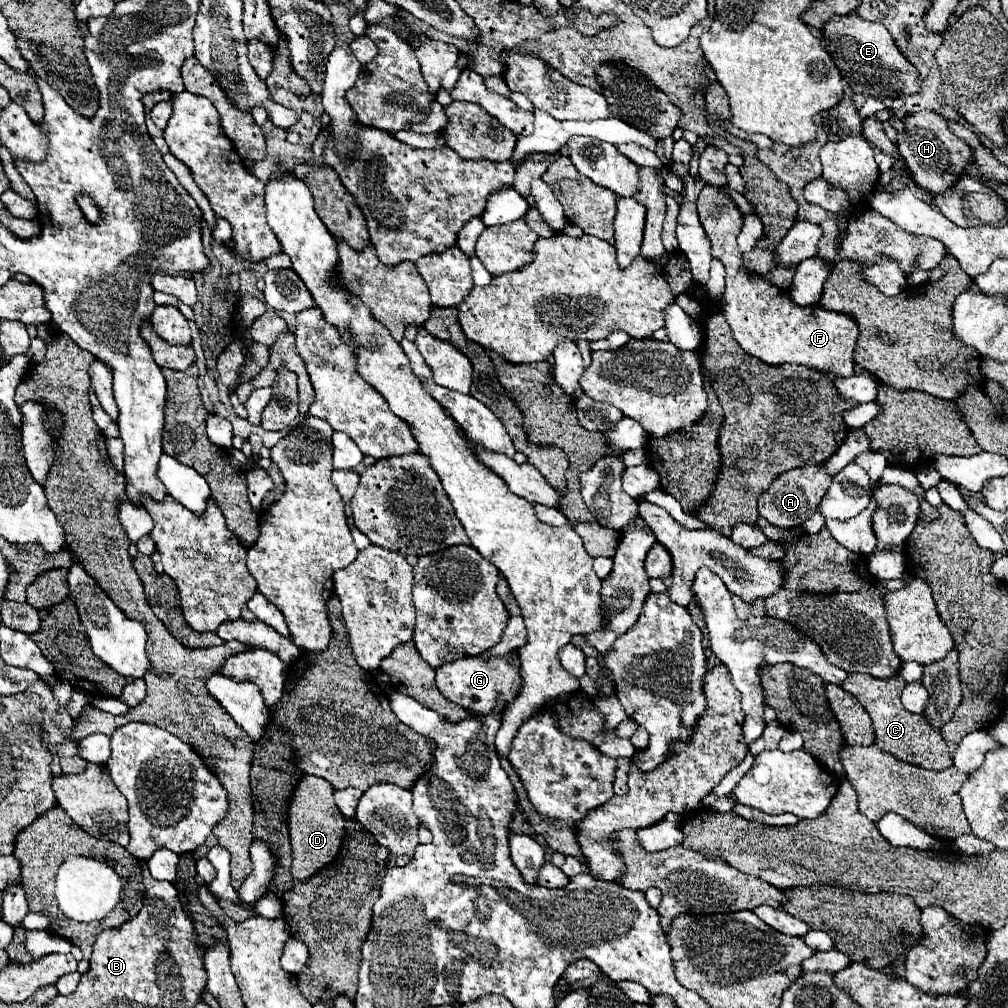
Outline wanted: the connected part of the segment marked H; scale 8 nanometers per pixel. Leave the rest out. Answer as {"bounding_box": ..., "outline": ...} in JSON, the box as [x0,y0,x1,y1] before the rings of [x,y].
{"bounding_box":[891,111,973,195],"outline":[[[933,111],[907,115],[903,121],[891,117],[891,125],[897,129],[897,149],[905,159],[915,187],[927,195],[941,195],[949,191],[951,185],[955,185],[955,181],[967,171],[967,165],[973,163],[971,149],[965,145],[965,141],[957,139],[955,133],[947,127],[945,119]]]}

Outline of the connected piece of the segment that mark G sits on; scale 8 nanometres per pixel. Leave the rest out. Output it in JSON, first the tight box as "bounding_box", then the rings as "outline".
{"bounding_box":[437,655,521,715],"outline":[[[497,655],[491,659],[483,657],[463,657],[453,663],[441,665],[437,669],[437,687],[445,699],[451,703],[461,705],[463,709],[477,713],[477,715],[489,715],[493,709],[497,709],[497,701],[503,699],[503,709],[517,697],[521,691],[521,661],[519,657],[509,655]]]}

